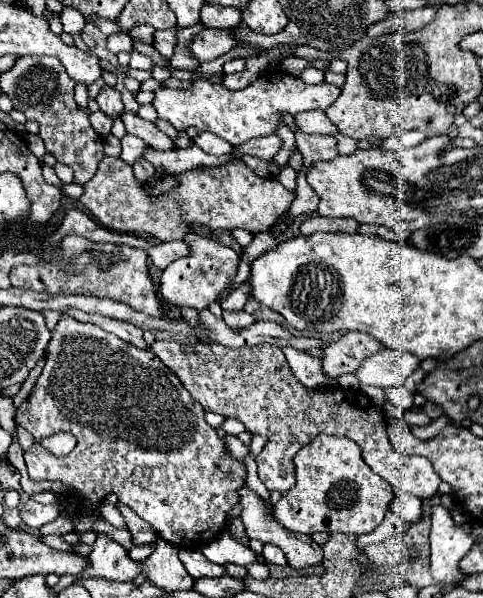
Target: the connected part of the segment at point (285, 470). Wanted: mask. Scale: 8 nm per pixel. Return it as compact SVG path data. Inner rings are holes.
M156 341L150 347L158 359L182 381L190 395L202 403L206 411L234 417L244 423L252 435L266 435L268 443L260 455L256 455L260 481L270 491L292 487L294 479L294 455L316 435L338 435L354 441L362 449L362 459L376 475L386 479L394 491L416 493L420 499L430 499L438 493L442 479L434 469L424 469L422 459L396 453L388 441L386 419L374 409L372 401L354 389L336 391L308 391L292 375L282 349L274 345L230 349L224 345L204 343L178 343L178 341Z

